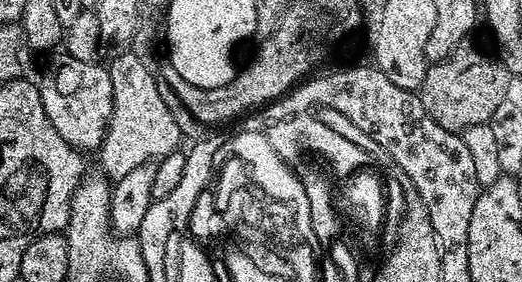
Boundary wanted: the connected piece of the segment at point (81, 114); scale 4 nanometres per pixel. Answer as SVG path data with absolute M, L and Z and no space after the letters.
M61 55L52 63L39 88L46 116L67 144L78 151L86 151L85 149L93 151L100 148L107 133L107 126L110 125L111 115L114 113L113 81L110 80L110 73L106 66L95 66L68 55Z

